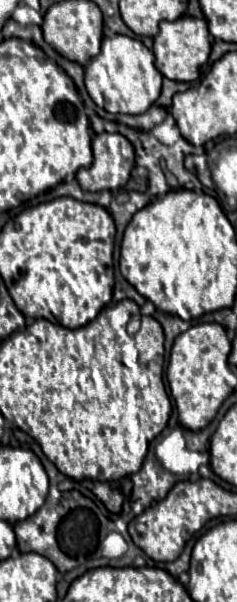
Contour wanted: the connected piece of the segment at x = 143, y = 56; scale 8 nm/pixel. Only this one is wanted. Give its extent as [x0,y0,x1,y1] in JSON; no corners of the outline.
[84,36,162,114]

